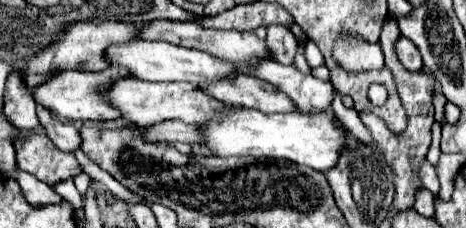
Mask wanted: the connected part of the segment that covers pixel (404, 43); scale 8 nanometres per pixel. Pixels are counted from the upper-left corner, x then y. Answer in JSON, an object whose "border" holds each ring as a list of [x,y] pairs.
{"border":[[[401,36],[401,38],[397,40],[397,44],[395,44],[395,50],[397,50],[397,56],[399,56],[401,64],[403,64],[407,70],[417,72],[417,70],[423,66],[423,64],[421,64],[421,54],[417,52],[415,44],[409,42],[407,38]]]}

